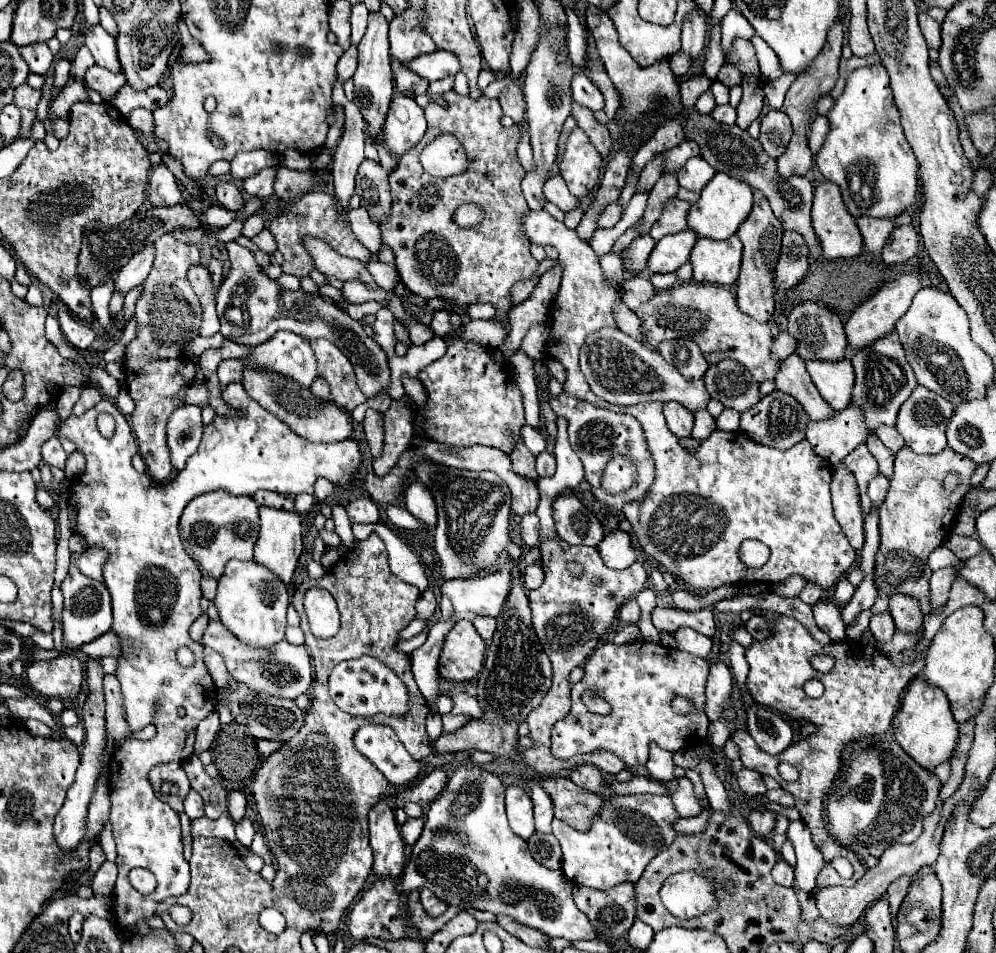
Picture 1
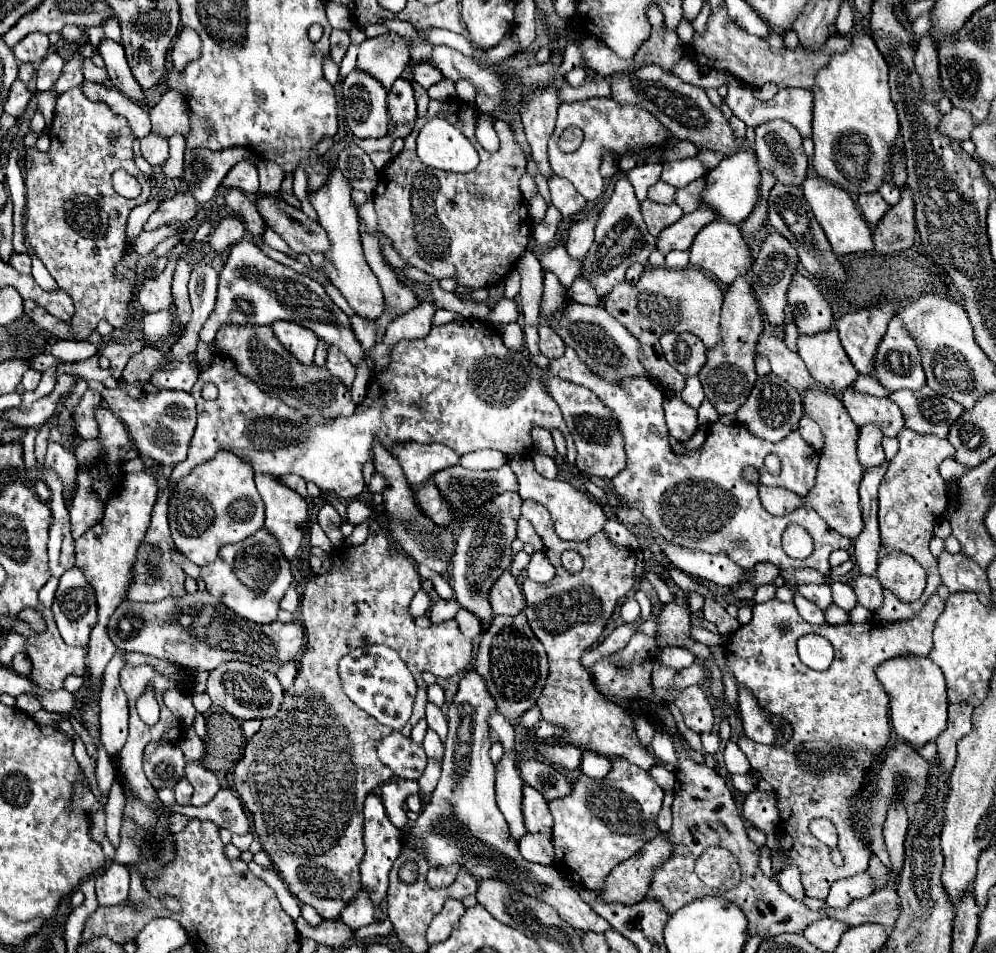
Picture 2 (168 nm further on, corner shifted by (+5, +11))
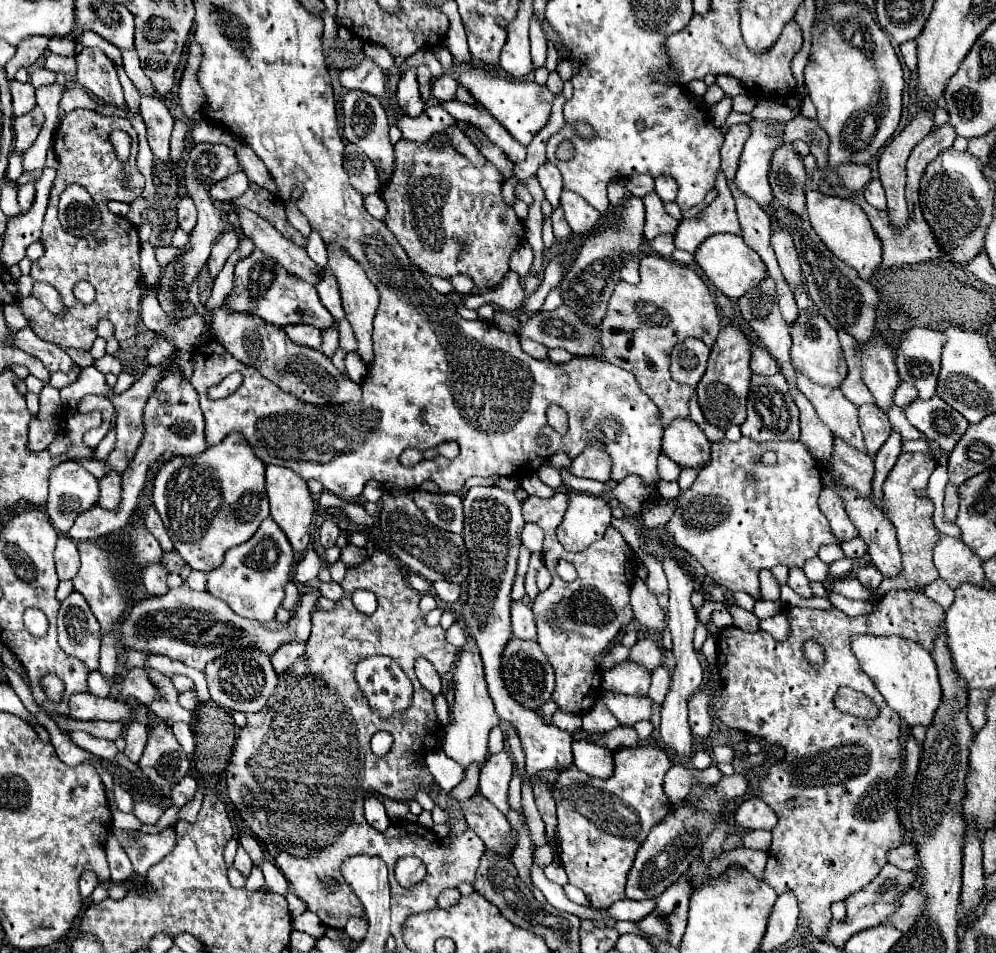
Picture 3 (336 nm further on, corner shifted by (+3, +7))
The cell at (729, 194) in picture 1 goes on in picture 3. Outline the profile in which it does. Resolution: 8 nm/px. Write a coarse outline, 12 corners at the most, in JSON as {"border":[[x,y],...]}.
{"border":[[751,121],[735,185],[761,207],[773,201],[769,167],[781,121]]}

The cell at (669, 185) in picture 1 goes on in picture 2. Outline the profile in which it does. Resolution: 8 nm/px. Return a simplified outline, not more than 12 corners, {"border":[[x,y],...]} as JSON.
{"border":[[657,181],[649,187],[647,199],[653,203],[671,203],[675,189]]}

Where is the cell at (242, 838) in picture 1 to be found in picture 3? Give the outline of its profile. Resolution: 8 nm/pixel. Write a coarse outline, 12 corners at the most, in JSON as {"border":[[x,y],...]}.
{"border":[[241,845],[235,857],[235,869],[249,877],[253,869],[249,855]]}

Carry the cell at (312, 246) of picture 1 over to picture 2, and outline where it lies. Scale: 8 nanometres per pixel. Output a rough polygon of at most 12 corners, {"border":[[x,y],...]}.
{"border":[[275,197],[257,209],[295,253],[329,253],[319,221]]}

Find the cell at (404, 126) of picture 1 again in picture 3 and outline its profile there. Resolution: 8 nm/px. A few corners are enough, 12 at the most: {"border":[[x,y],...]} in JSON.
{"border":[[415,67],[401,73],[399,109],[417,117],[425,109]]}

